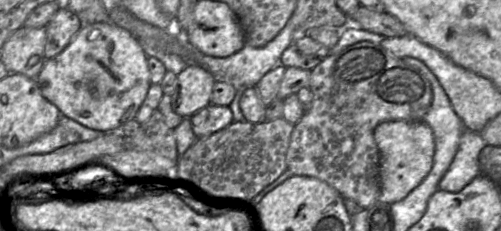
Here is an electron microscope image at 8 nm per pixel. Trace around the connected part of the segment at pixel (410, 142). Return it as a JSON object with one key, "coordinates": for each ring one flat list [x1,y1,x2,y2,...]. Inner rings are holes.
{"coordinates":[[386,121,374,130,379,162,379,201,393,204,404,199,429,174,435,153,435,138,425,121]]}

